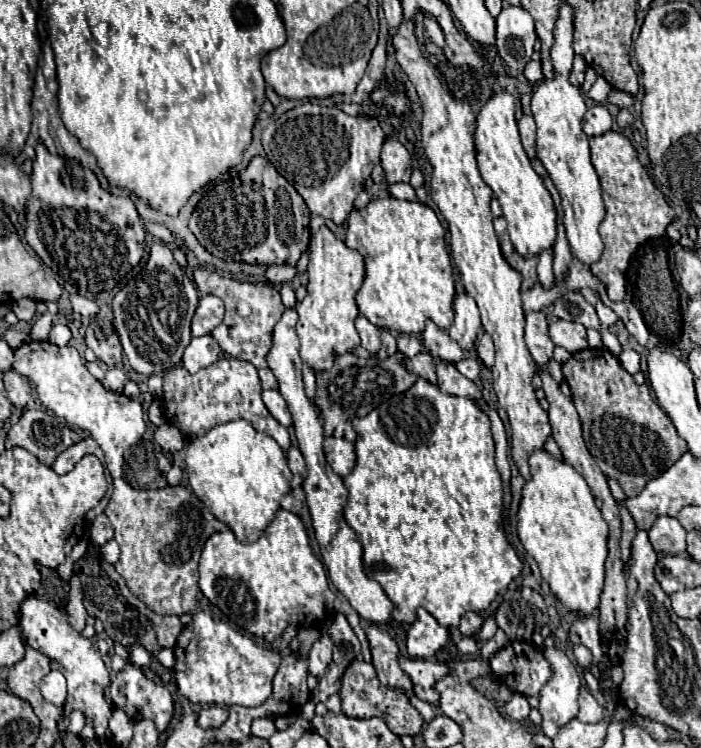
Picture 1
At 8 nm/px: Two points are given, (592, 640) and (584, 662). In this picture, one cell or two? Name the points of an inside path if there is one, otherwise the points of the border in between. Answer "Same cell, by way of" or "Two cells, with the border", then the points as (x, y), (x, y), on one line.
Two cells, with the border (571, 646), (582, 645), (587, 647), (587, 649), (589, 649), (590, 651), (590, 654), (592, 655), (593, 668)

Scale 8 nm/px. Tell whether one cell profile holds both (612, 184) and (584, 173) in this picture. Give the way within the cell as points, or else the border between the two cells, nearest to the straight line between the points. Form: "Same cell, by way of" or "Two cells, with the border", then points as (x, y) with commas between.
Two cells, with the border (590, 138), (591, 161), (600, 179), (606, 209), (606, 217), (598, 228), (604, 243), (604, 249), (601, 258), (597, 262)

